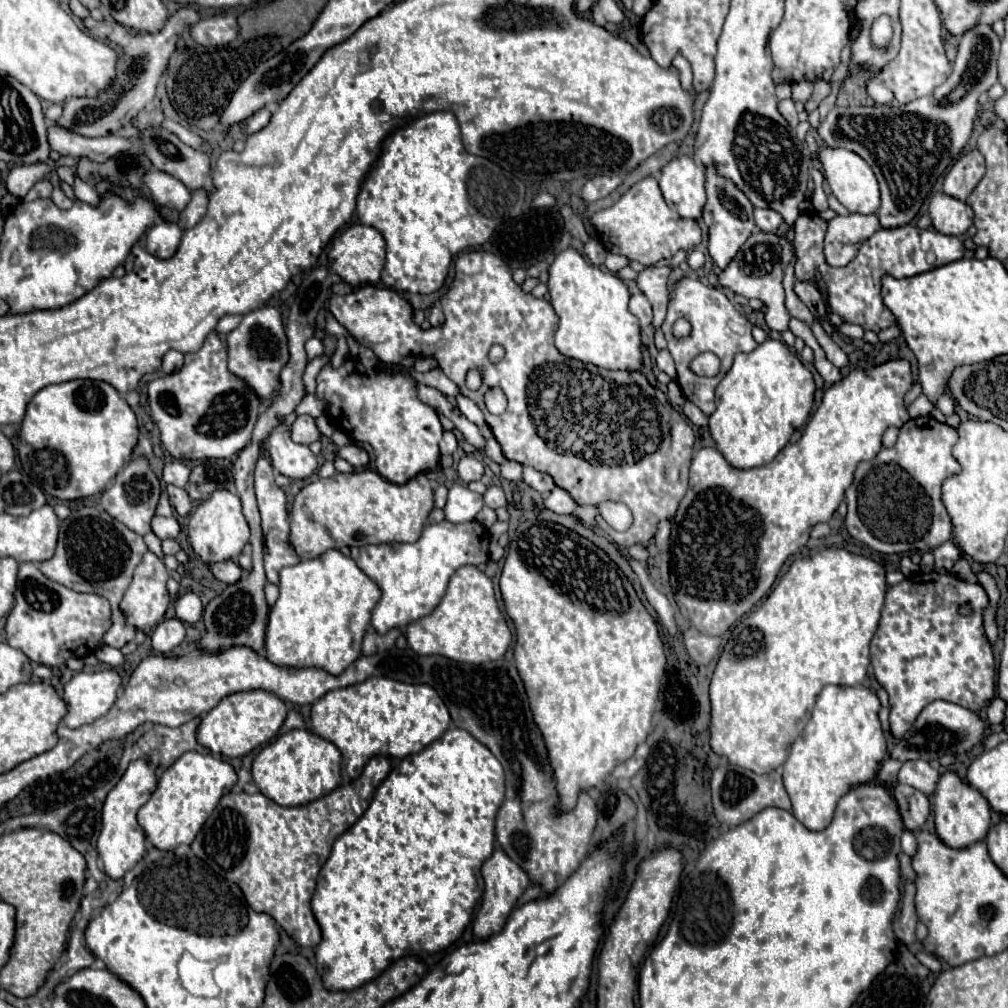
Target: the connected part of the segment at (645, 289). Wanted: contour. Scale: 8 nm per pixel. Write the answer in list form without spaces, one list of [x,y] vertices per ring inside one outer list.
[[[649,266],[643,272],[637,274],[635,282],[637,288],[647,296],[647,300],[653,306],[653,326],[661,328],[661,322],[665,320],[667,314],[667,304],[669,304],[669,288],[667,288],[667,280],[669,280],[671,268],[669,266]]]

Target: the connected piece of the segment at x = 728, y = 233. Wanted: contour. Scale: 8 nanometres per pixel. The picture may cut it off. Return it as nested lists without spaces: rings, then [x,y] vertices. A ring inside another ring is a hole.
[[[709,166],[705,176],[707,176],[707,184],[705,184],[707,204],[703,206],[703,222],[709,228],[709,254],[711,254],[713,262],[721,270],[725,270],[729,266],[729,262],[735,258],[735,254],[739,252],[739,248],[745,244],[745,240],[755,230],[753,206],[745,198],[745,194],[741,194],[741,190],[737,190],[729,180],[715,174],[715,168]]]

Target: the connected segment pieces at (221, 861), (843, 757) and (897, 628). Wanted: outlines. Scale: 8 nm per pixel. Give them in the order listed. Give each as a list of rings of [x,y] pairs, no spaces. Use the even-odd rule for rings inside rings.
[[[375,756],[365,766],[363,774],[351,784],[339,786],[331,794],[315,802],[309,802],[305,806],[295,806],[295,808],[283,808],[275,804],[273,800],[265,798],[261,792],[257,794],[229,792],[219,800],[217,808],[207,818],[203,828],[199,830],[197,838],[191,844],[191,850],[197,858],[209,864],[219,876],[223,876],[229,882],[235,882],[243,890],[247,904],[255,912],[269,914],[299,946],[315,948],[321,940],[319,924],[311,912],[311,896],[315,890],[317,874],[321,866],[325,864],[325,860],[329,858],[333,842],[363,816],[363,812],[369,808],[373,800],[377,786],[387,778],[389,772],[391,772],[391,760],[385,756]]]
[[[825,686],[817,696],[813,716],[805,726],[803,734],[791,746],[787,762],[783,766],[783,784],[793,804],[793,816],[809,830],[823,830],[831,824],[833,810],[843,794],[859,784],[871,782],[887,754],[887,742],[879,722],[879,698],[871,688],[865,686]]]
[[[919,574],[905,578],[901,584],[895,584],[887,590],[879,630],[871,640],[871,666],[877,682],[889,694],[889,726],[895,738],[901,738],[905,730],[909,730],[909,726],[915,722],[917,714],[933,700],[955,702],[969,710],[981,710],[989,704],[995,694],[995,660],[991,642],[987,640],[983,628],[983,610],[987,604],[989,598],[979,584],[969,584],[951,574]],[[963,602],[973,606],[971,616],[961,616],[957,612],[959,604]]]

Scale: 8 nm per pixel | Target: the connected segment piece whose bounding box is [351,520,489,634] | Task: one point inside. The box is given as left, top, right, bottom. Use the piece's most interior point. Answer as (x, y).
(413, 577)

